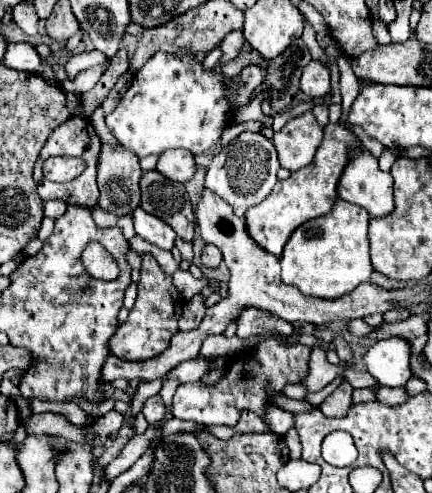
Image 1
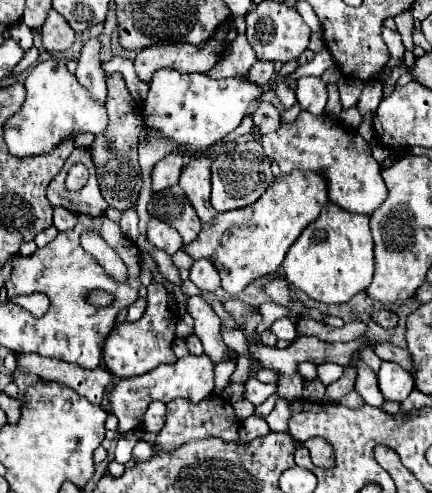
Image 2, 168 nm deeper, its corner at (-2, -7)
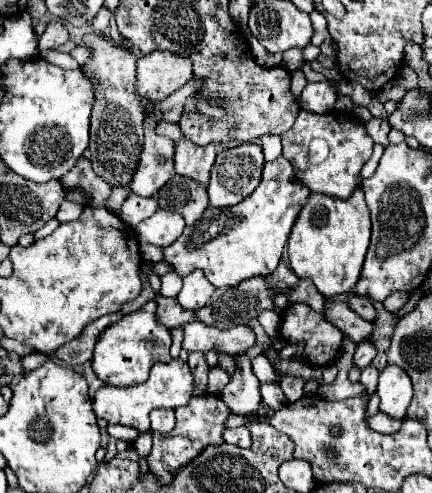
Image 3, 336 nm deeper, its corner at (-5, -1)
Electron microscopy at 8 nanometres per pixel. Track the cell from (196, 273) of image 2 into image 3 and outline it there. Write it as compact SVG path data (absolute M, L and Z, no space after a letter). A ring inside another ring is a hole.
M194 270L192 274L188 274L184 278L184 286L178 294L178 302L184 310L198 310L198 308L206 306L206 302L214 294L214 290L216 288L208 282L208 278L204 278L204 272Z

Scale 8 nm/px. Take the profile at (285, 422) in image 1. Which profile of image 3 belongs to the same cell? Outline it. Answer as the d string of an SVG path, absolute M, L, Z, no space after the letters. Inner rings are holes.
M248 426L224 430L224 442L236 444L236 446L240 446L240 448L248 448L250 442L252 442L252 440L250 440L250 430L248 430Z

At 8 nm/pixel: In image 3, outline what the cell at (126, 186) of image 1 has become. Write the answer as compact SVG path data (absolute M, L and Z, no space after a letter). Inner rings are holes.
M88 34L84 38L86 46L92 48L90 60L82 66L82 72L92 80L96 92L96 104L92 110L90 122L90 152L92 152L92 168L104 178L110 186L128 188L132 182L132 174L140 162L142 144L144 144L144 108L134 96L136 90L136 58L116 46L110 40L102 40L96 34Z

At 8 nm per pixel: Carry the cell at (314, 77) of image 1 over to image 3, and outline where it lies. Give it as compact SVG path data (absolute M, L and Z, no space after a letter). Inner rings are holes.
M308 82L302 90L302 96L298 100L302 110L316 112L316 114L328 114L334 108L336 92L328 82Z

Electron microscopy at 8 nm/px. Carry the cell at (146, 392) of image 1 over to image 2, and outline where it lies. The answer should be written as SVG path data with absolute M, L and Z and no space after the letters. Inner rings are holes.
M133 432L122 435L117 442L115 449L115 461L118 463L126 464L132 459L132 450L137 443L137 437L129 437L132 436L132 433Z

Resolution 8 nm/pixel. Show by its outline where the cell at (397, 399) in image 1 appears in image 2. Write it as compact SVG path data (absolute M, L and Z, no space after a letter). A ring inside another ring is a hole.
M359 362L357 364L357 382L355 382L355 390L361 394L361 398L365 400L365 404L369 406L381 406L385 402L385 398L381 396L379 388L377 388L377 376L375 372L365 364Z

